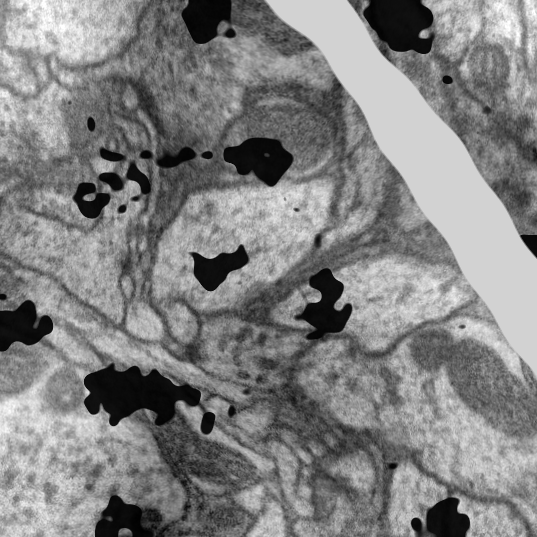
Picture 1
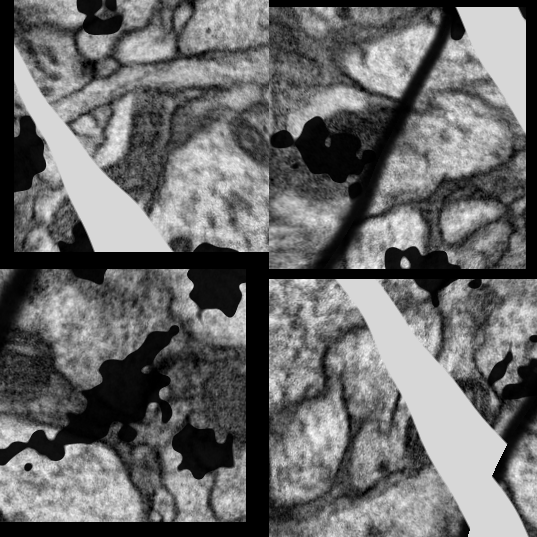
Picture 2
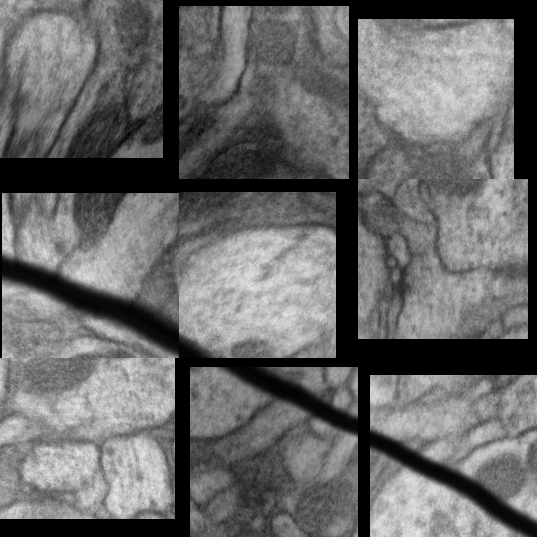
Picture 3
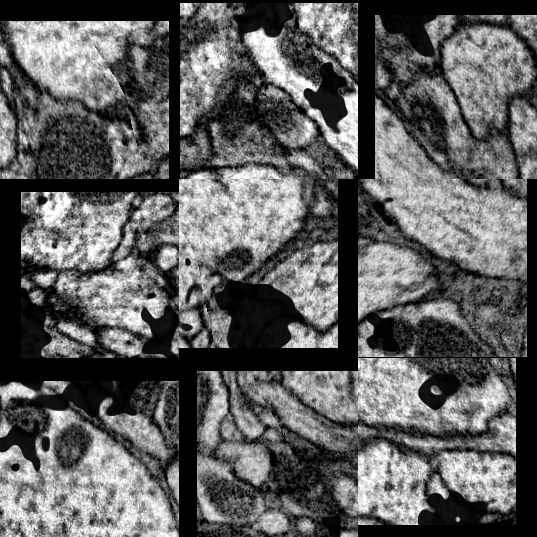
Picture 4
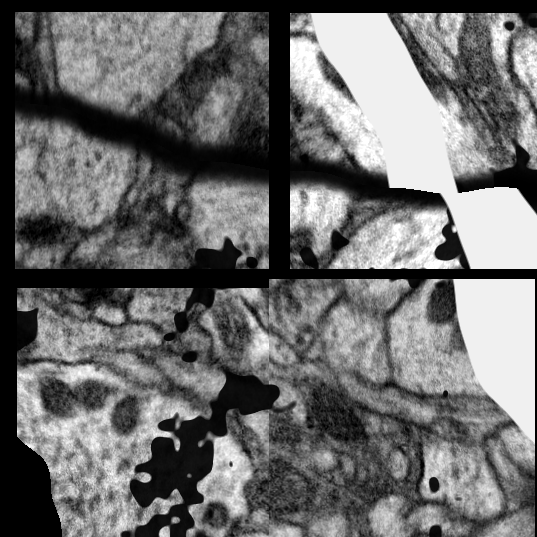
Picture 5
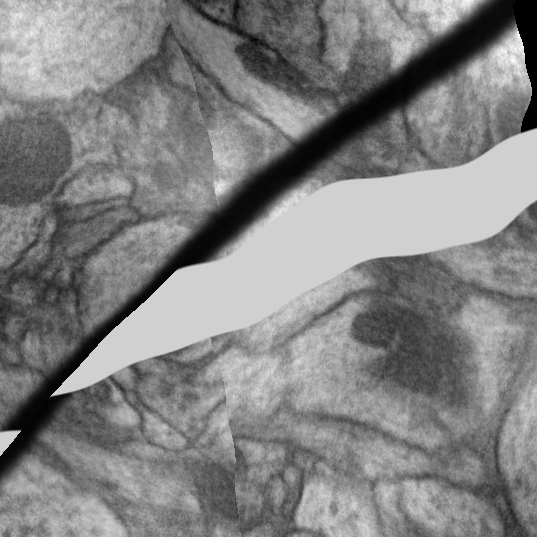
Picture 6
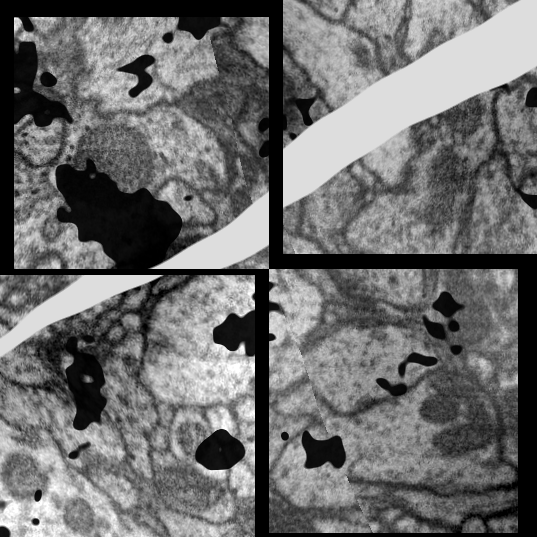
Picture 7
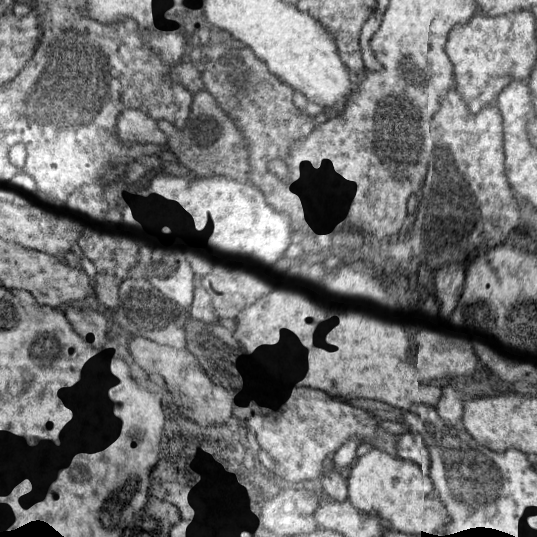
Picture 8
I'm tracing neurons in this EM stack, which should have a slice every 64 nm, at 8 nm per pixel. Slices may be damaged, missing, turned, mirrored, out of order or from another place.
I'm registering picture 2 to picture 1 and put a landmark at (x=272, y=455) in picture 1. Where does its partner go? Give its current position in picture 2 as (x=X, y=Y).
(x=36, y=195)

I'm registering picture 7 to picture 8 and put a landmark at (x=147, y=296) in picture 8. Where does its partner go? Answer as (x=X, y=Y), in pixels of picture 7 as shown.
(x=182, y=472)

